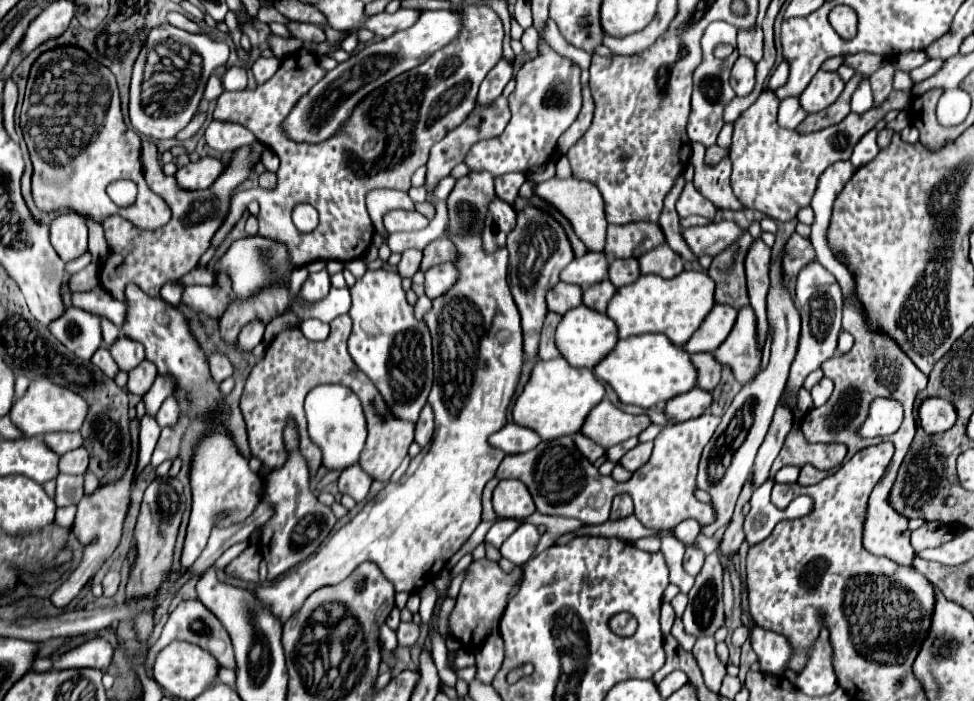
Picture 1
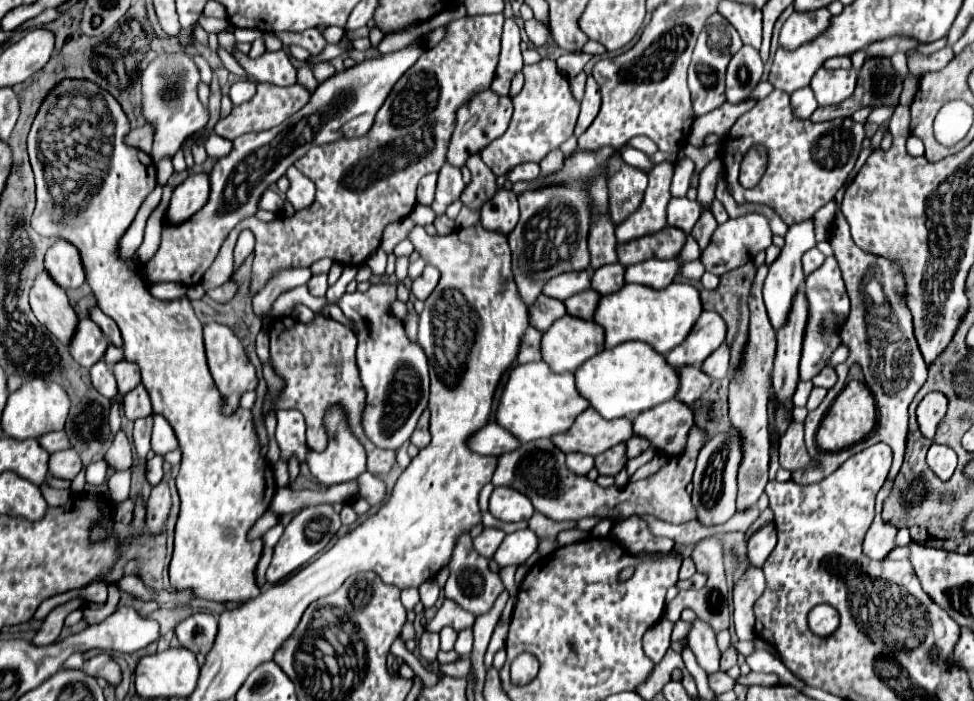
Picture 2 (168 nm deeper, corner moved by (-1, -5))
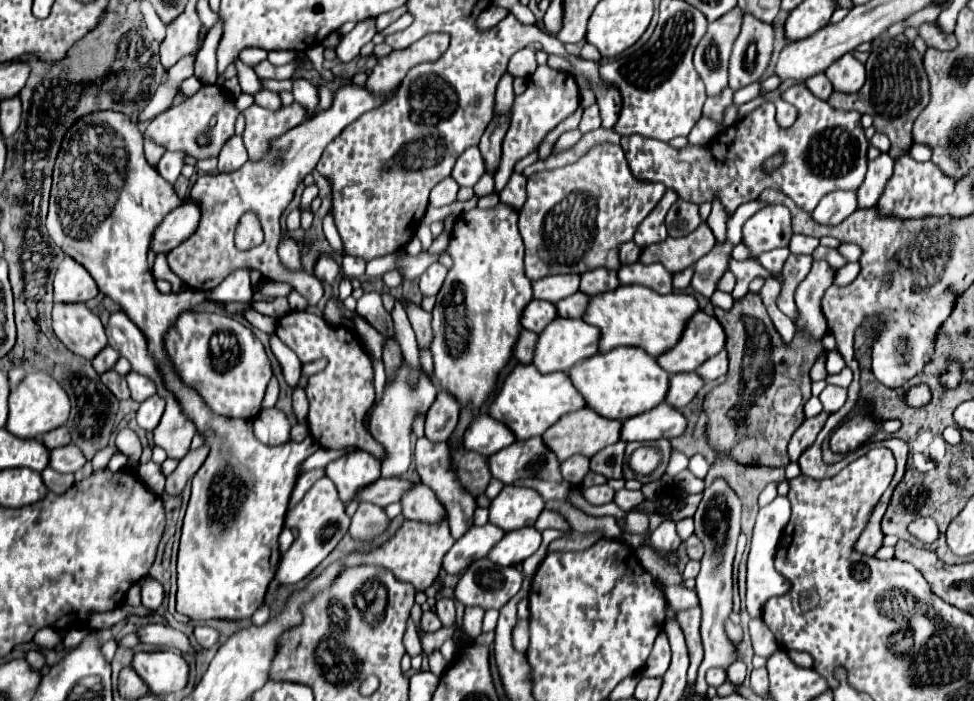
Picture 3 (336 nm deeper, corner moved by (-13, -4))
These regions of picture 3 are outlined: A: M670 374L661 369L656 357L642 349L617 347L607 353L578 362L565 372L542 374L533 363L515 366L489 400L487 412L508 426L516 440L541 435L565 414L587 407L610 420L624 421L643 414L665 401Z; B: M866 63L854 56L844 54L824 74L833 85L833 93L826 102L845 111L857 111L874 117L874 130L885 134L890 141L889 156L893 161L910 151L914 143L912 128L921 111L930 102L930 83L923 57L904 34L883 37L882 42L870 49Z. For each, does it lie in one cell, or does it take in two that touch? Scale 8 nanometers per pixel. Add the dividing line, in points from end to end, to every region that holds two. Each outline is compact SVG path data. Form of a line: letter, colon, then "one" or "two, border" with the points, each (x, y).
A: two, border (568, 373), (570, 382), (580, 394), (586, 406)
B: two, border (865, 64), (865, 81), (859, 90), (851, 93), (834, 91)

